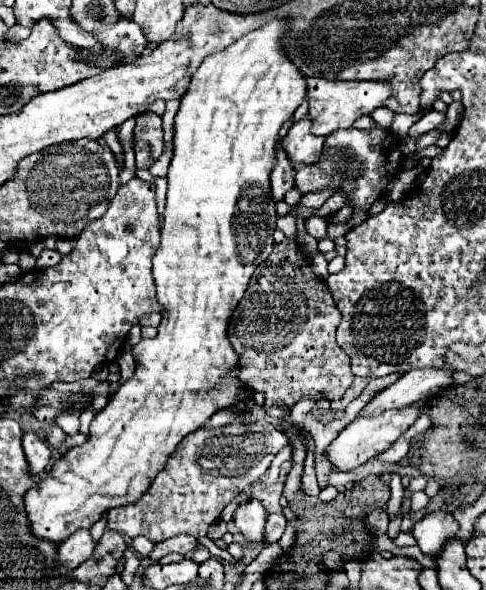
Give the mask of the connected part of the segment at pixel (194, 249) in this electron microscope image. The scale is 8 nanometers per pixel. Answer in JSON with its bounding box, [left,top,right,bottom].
[26,19,306,541]

